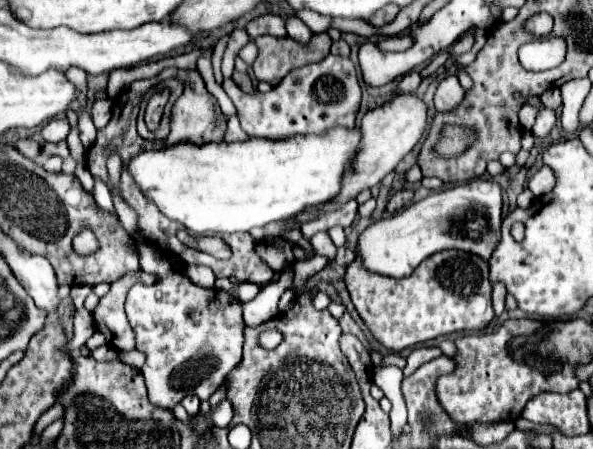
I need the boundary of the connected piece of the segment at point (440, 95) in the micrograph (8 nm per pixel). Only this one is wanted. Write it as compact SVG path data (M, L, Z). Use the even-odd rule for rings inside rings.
M446 76L434 94L434 104L438 112L452 112L464 100L464 88L456 76Z

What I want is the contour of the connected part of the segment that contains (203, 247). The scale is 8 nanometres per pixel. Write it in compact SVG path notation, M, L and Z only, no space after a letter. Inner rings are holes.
M195 237L197 238L197 250L208 254L214 254L216 258L230 258L231 249L222 238L213 237Z

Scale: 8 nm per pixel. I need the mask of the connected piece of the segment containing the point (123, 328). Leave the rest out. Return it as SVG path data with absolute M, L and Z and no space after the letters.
M142 270L126 274L124 278L120 278L112 284L110 292L104 298L100 298L100 304L94 310L96 328L106 336L106 340L112 348L122 350L122 352L136 348L136 338L134 338L132 328L126 322L126 312L124 312L126 294L128 294L130 286L134 286L136 282L150 284L152 276Z

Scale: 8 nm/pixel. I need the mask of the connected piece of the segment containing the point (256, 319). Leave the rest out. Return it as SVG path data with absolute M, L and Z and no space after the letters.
M284 268L280 274L280 280L260 286L260 292L256 298L242 302L242 314L246 326L260 326L274 318L278 314L278 300L286 288L290 288L294 280L294 268Z

